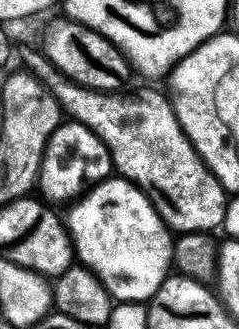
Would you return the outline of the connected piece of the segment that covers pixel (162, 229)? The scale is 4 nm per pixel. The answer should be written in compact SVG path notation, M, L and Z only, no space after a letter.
M114 176L97 183L69 210L68 231L77 261L102 282L115 303L149 303L171 277L176 238L146 195L134 183Z

